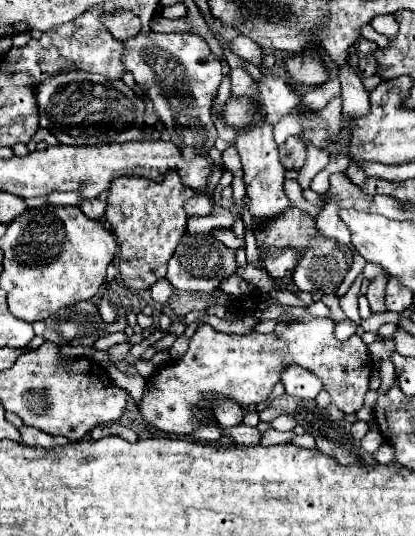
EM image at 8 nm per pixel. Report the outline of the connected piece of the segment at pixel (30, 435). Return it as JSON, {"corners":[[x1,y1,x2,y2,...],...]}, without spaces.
{"corners":[[23,426,21,428,21,438,25,444,31,444,31,446,43,446,43,448,53,448,53,446,65,446,69,444,69,440,65,436,49,436,37,428,29,428,29,426]]}

